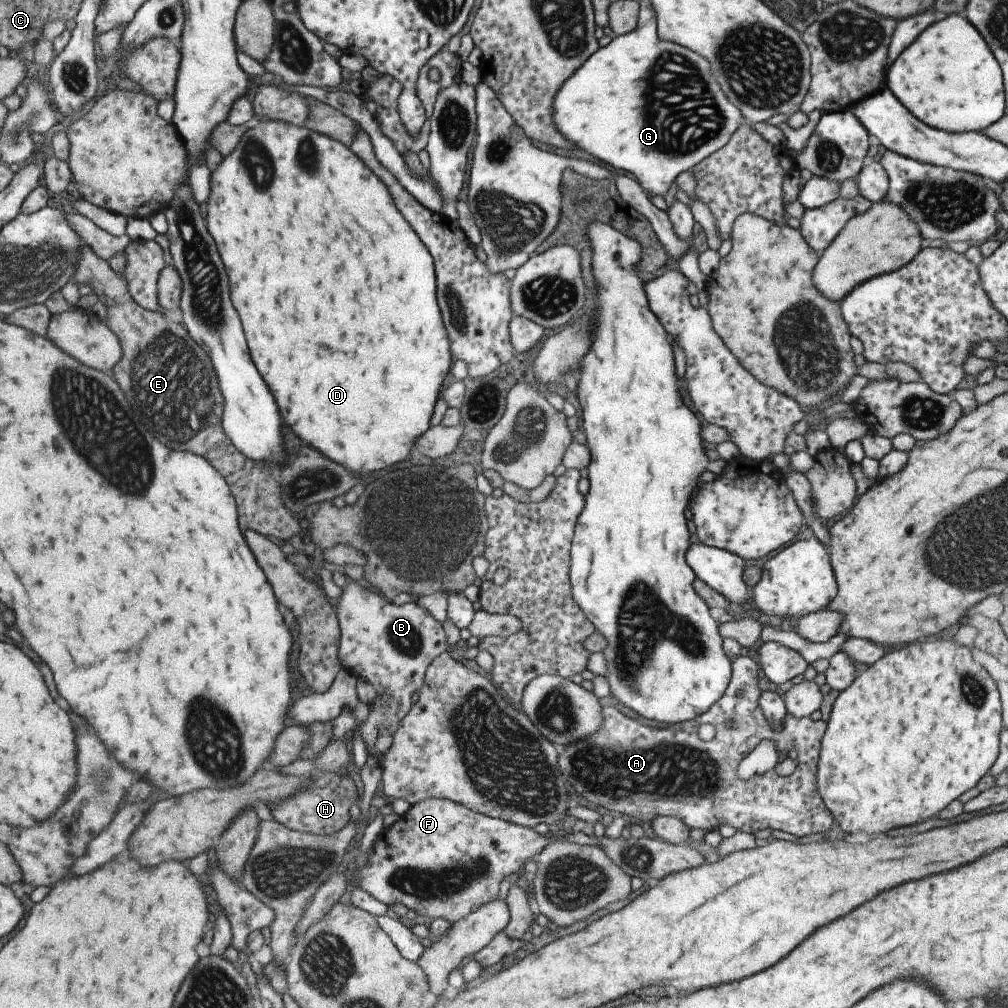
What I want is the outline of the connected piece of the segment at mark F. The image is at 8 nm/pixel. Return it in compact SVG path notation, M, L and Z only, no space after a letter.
M427 799L425 801L418 802L418 804L411 805L408 809L408 811L401 816L401 818L393 824L393 826L389 827L387 830L384 830L384 832L381 832L377 838L374 841L374 847L371 848L371 852L369 853L369 864L367 865L366 868L364 868L360 872L360 884L359 887L362 889L365 889L367 892L370 892L375 898L378 898L381 902L384 902L385 904L388 904L388 906L391 906L391 904L403 904L407 910L413 910L416 914L427 916L427 918L434 918L434 919L440 919L444 918L445 920L448 920L450 923L454 923L455 921L461 920L463 917L466 917L470 912L473 912L474 910L477 910L482 904L488 903L493 901L494 899L498 898L498 890L499 890L499 883L503 879L510 879L510 878L515 878L517 877L521 871L523 865L528 861L534 858L534 856L540 851L543 850L544 846L547 846L547 844L553 842L553 841L559 841L556 838L551 838L549 840L549 836L547 834L550 831L544 835L539 835L533 831L533 829L527 828L527 827L522 827L519 825L514 825L513 823L508 823L507 821L501 820L501 819L496 819L493 817L488 817L487 815L481 814L481 813L476 813L475 811L469 810L466 806L463 806L461 803L454 803L451 802L449 799Z

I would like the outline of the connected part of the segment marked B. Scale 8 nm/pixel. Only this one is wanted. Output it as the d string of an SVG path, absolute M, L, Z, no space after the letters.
M364 582L347 583L342 587L342 593L336 604L342 640L339 649L339 658L342 665L372 684L377 690L377 696L370 704L370 715L367 722L362 725L362 735L370 748L370 753L381 760L385 757L391 745L394 744L395 733L401 725L399 718L403 718L405 712L409 712L411 694L418 692L425 680L425 668L429 668L435 658L441 656L445 646L445 634L441 630L441 624L437 619L417 605L415 601L406 600L398 605L387 599L379 592L369 591L368 585Z

